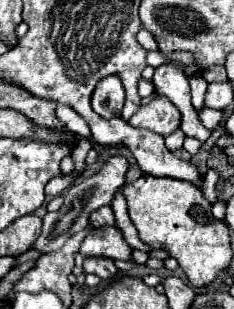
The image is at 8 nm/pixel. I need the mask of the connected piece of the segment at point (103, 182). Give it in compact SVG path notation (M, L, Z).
M111 157L107 161L107 165L99 173L95 173L95 175L87 177L87 179L75 181L75 185L65 191L65 203L63 203L61 211L47 213L43 217L43 229L41 229L39 237L37 237L37 241L31 245L31 249L37 249L41 255L59 251L73 233L77 233L77 231L81 231L81 229L85 229L89 225L89 215L93 211L97 211L103 205L111 205L113 193L125 181L125 173L127 173L127 159L125 157Z

